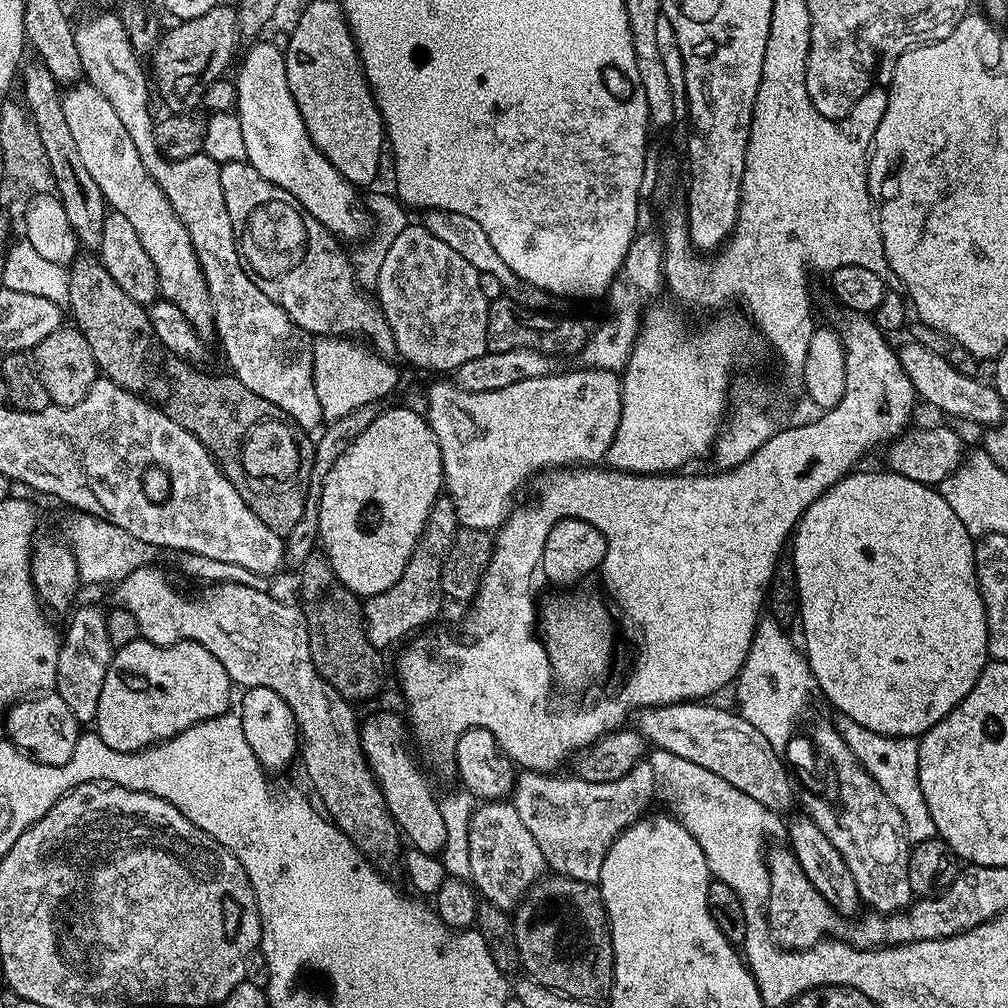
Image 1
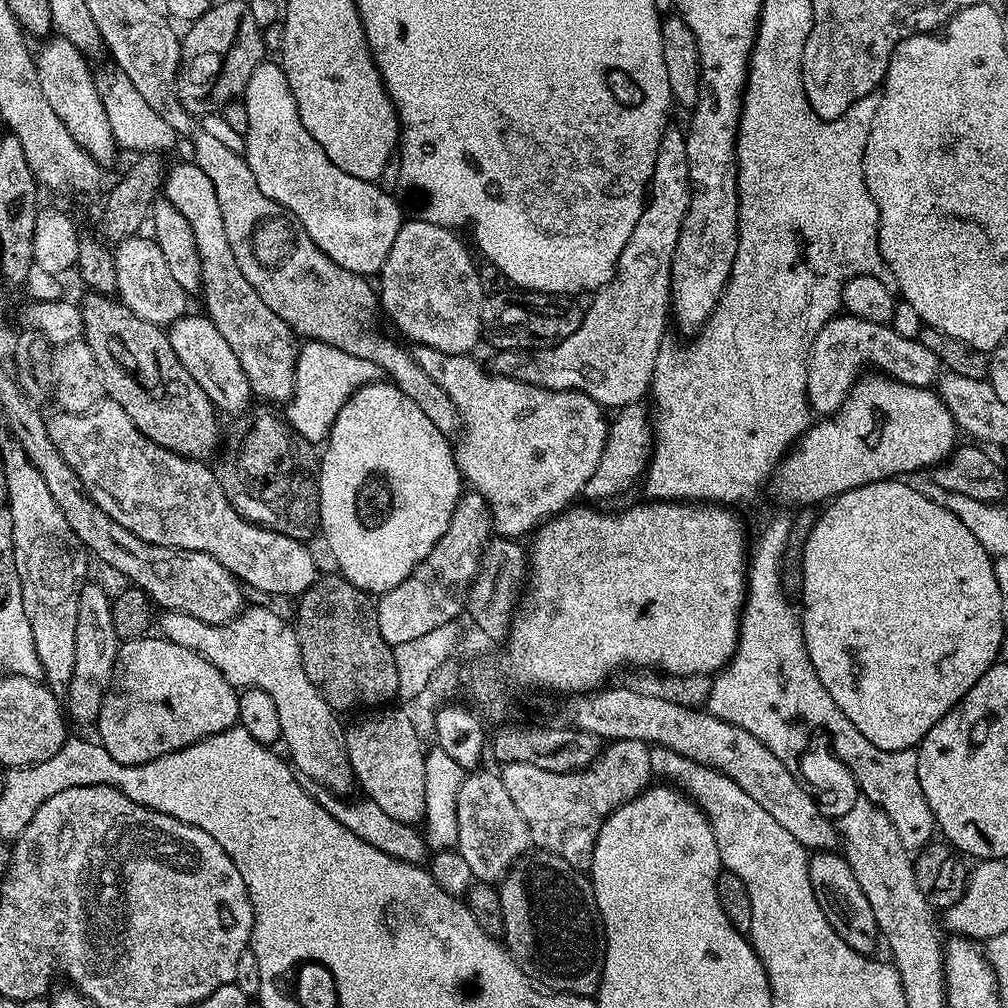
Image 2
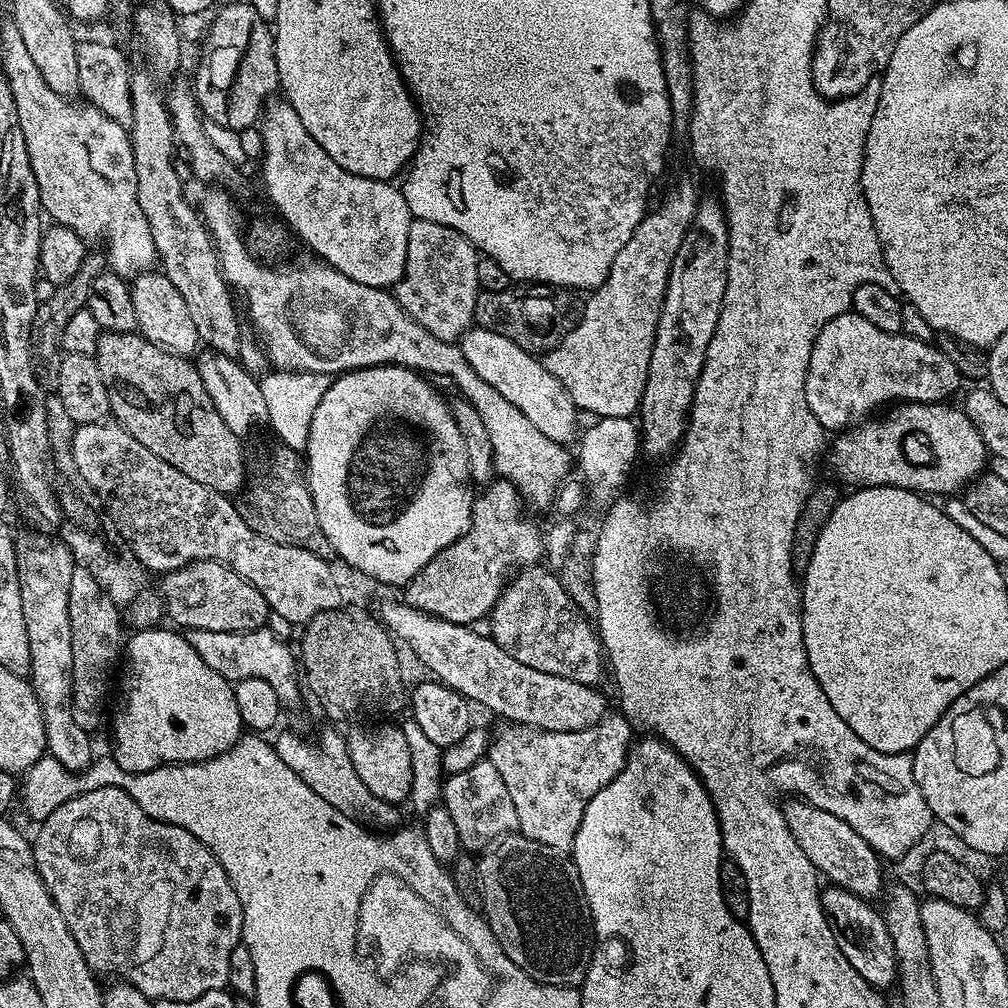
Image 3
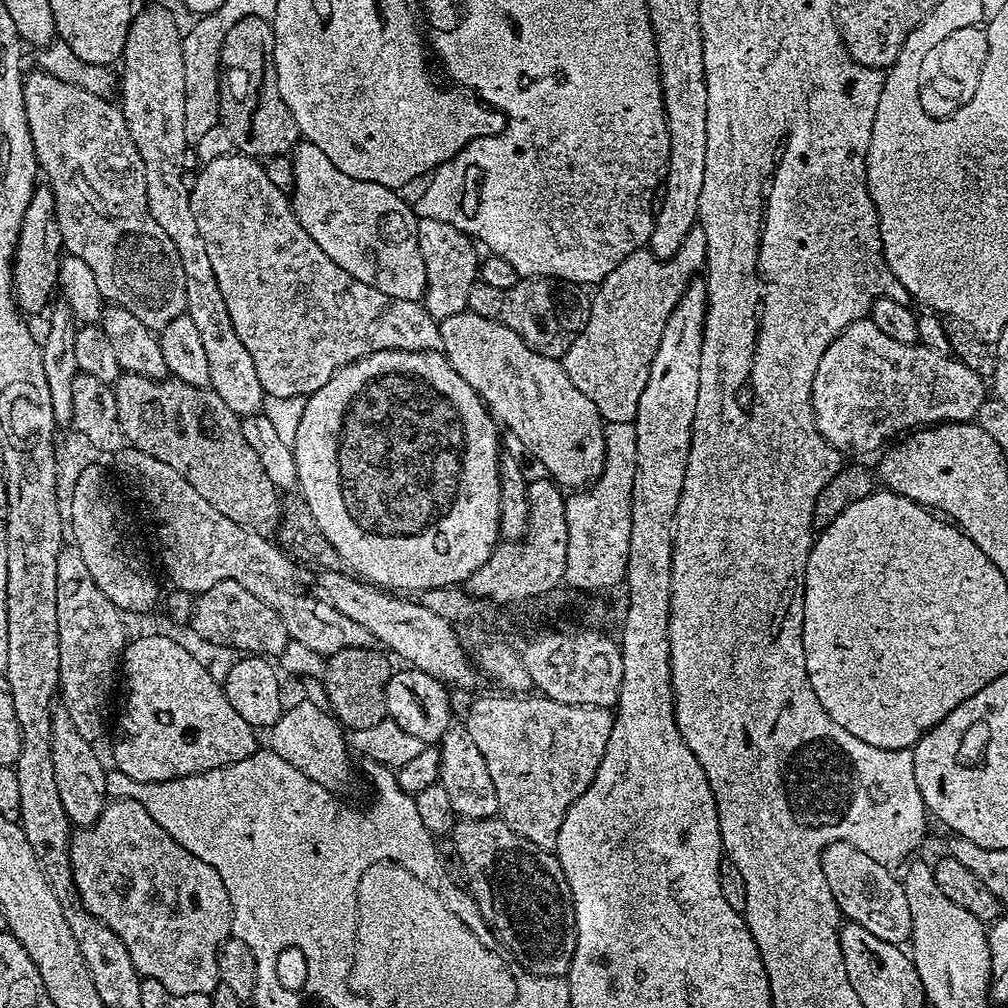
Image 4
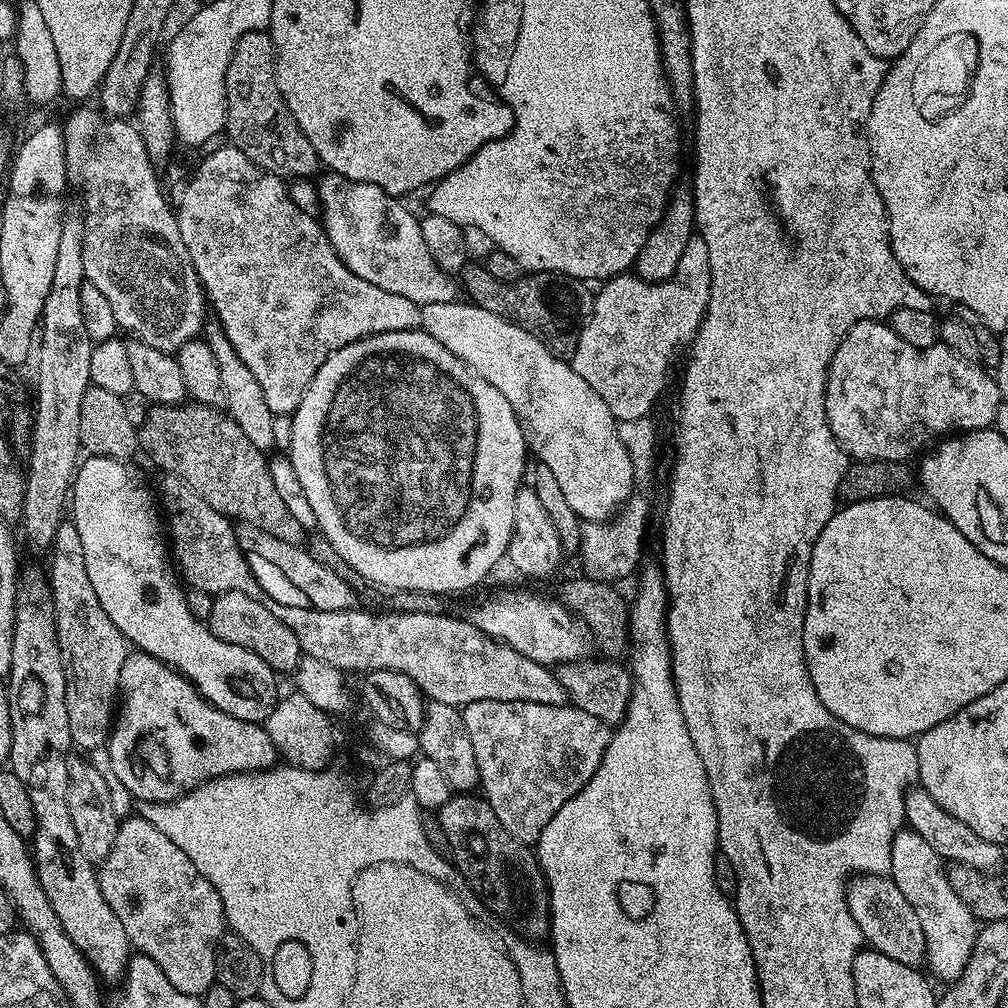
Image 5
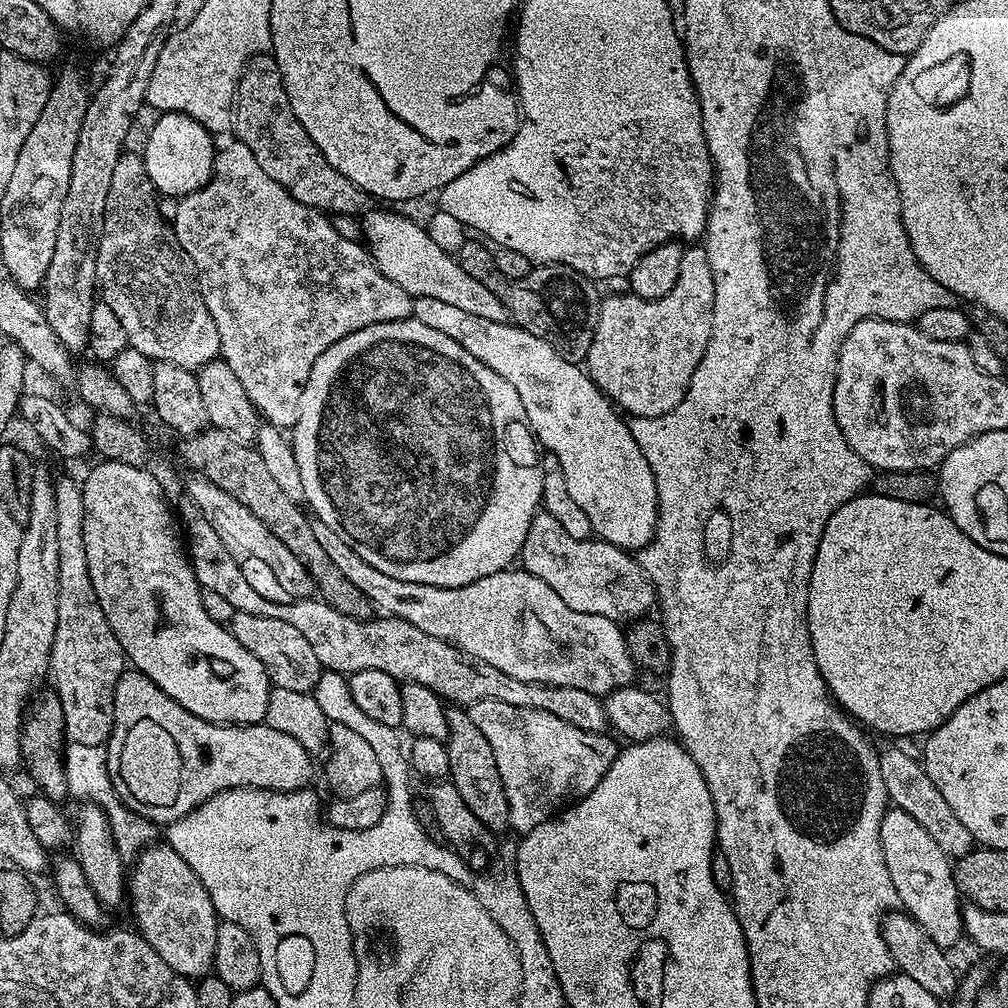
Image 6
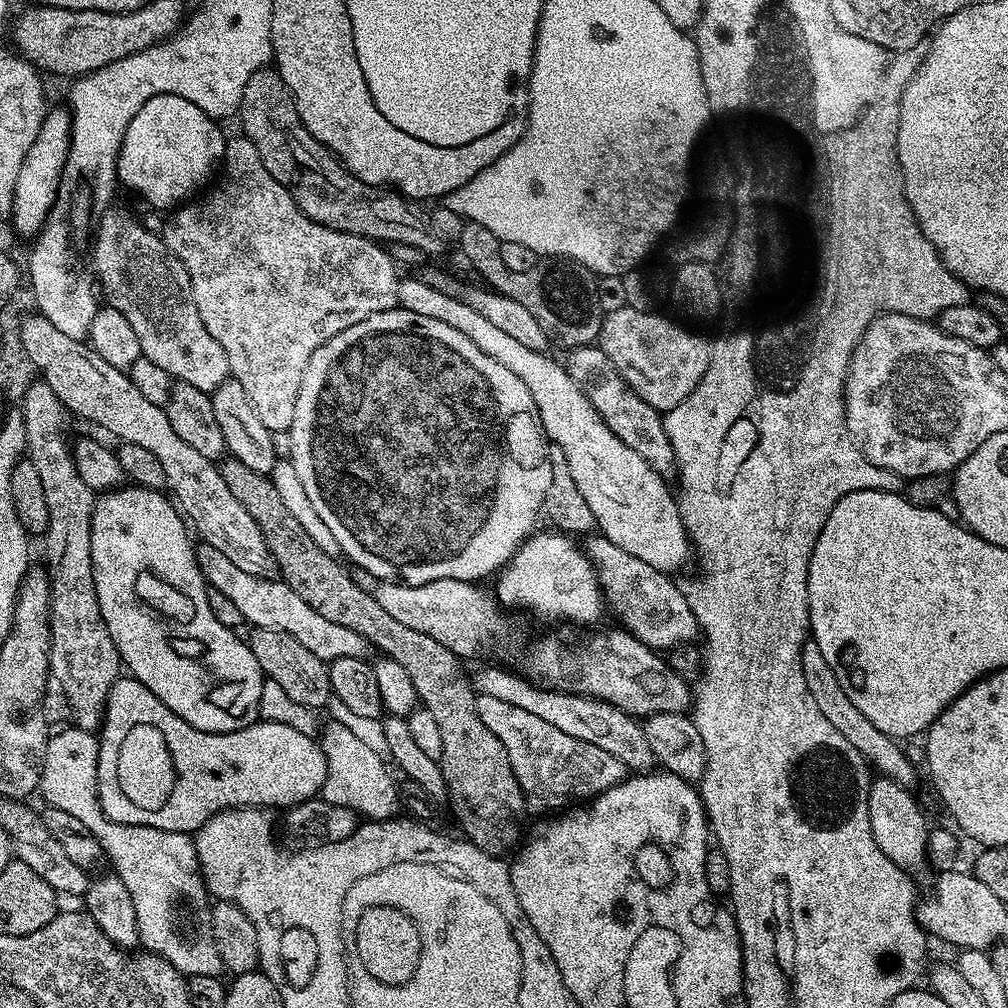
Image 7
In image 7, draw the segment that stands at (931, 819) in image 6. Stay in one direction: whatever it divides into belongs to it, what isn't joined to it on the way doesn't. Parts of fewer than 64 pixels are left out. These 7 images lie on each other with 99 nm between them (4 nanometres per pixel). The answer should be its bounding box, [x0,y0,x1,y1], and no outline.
[802,638,916,790]

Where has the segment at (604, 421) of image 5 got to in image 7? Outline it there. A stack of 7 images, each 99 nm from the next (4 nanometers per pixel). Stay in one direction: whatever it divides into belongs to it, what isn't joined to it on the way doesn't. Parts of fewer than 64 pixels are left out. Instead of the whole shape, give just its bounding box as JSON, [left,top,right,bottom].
[398,278,690,573]

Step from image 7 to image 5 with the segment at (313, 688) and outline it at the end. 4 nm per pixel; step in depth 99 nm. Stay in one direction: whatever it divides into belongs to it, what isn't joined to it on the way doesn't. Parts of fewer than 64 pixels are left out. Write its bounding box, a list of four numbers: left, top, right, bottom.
[211,592,302,673]

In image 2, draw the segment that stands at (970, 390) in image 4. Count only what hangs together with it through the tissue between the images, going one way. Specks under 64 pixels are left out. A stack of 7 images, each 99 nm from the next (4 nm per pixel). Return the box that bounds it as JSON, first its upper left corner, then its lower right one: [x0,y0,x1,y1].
[806,314,942,417]

